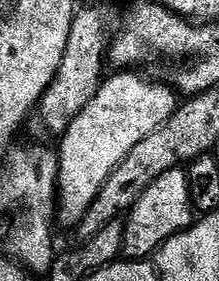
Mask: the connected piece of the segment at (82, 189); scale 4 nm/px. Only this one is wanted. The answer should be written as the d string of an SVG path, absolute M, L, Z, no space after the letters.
M122 70L119 76L107 75L101 88L84 106L80 114L66 131L61 133L58 154L58 195L56 197L56 220L70 230L77 229L82 219L88 214L96 194L108 180L108 174L124 160L139 142L144 142L152 130L172 118L178 109L180 96L175 89L157 79L145 80L137 76L137 71Z

